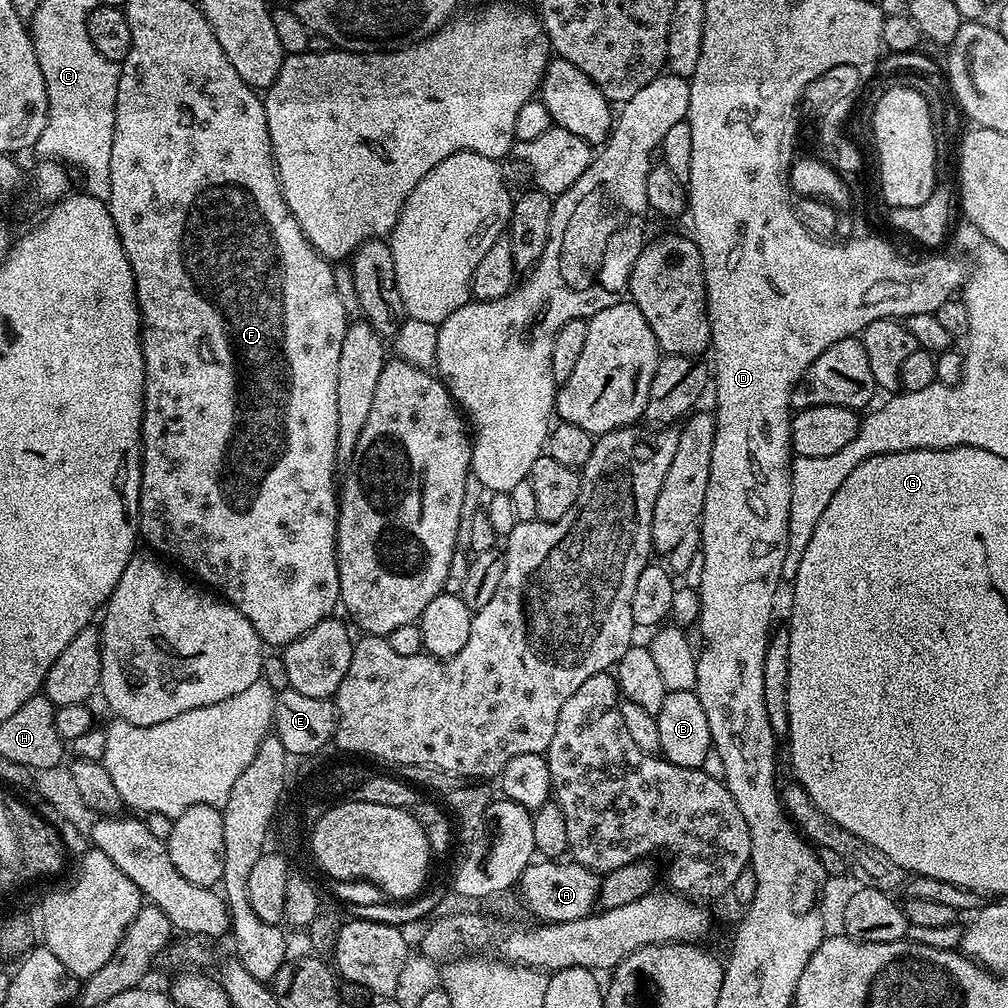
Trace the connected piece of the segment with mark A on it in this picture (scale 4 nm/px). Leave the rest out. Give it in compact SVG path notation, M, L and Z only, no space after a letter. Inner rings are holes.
M540 858L528 865L528 869L520 876L518 893L524 899L524 904L537 916L537 921L549 924L561 924L577 920L583 916L591 916L597 907L600 898L601 877L595 872L591 872L586 866L575 862L567 862L560 858Z

